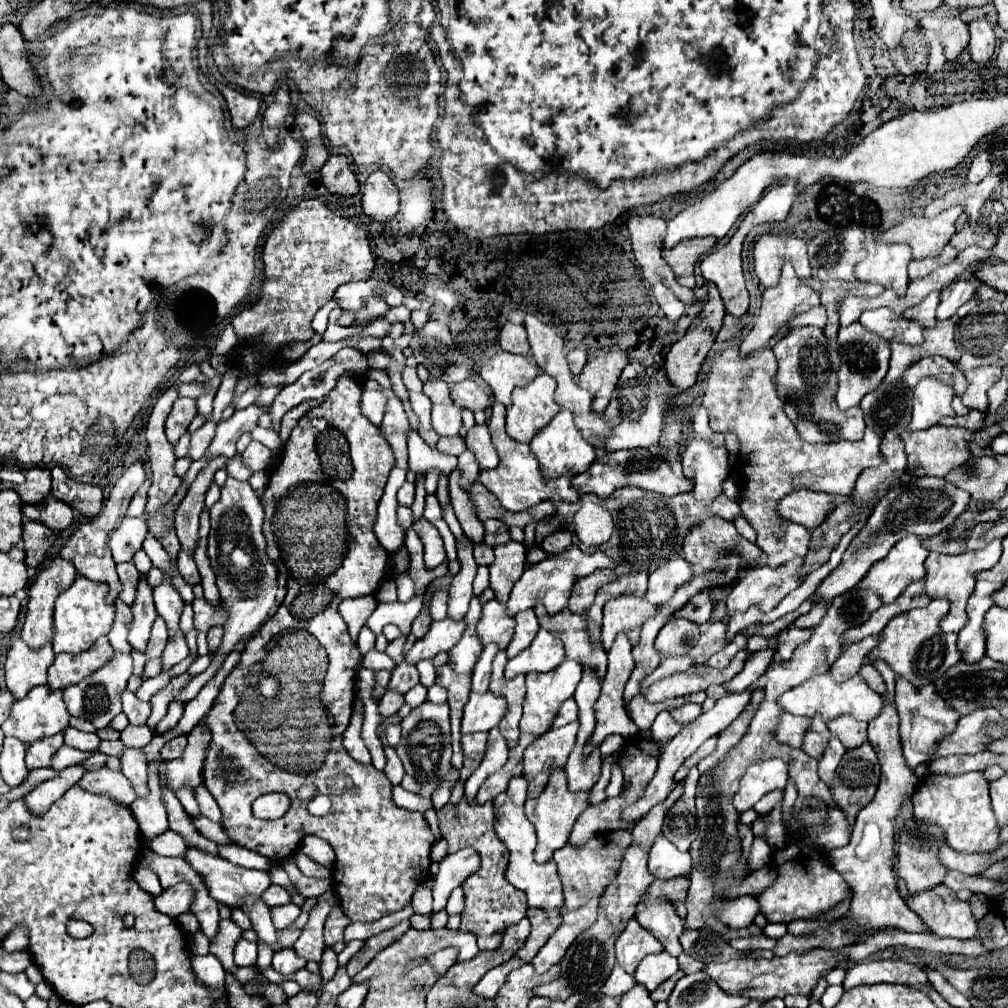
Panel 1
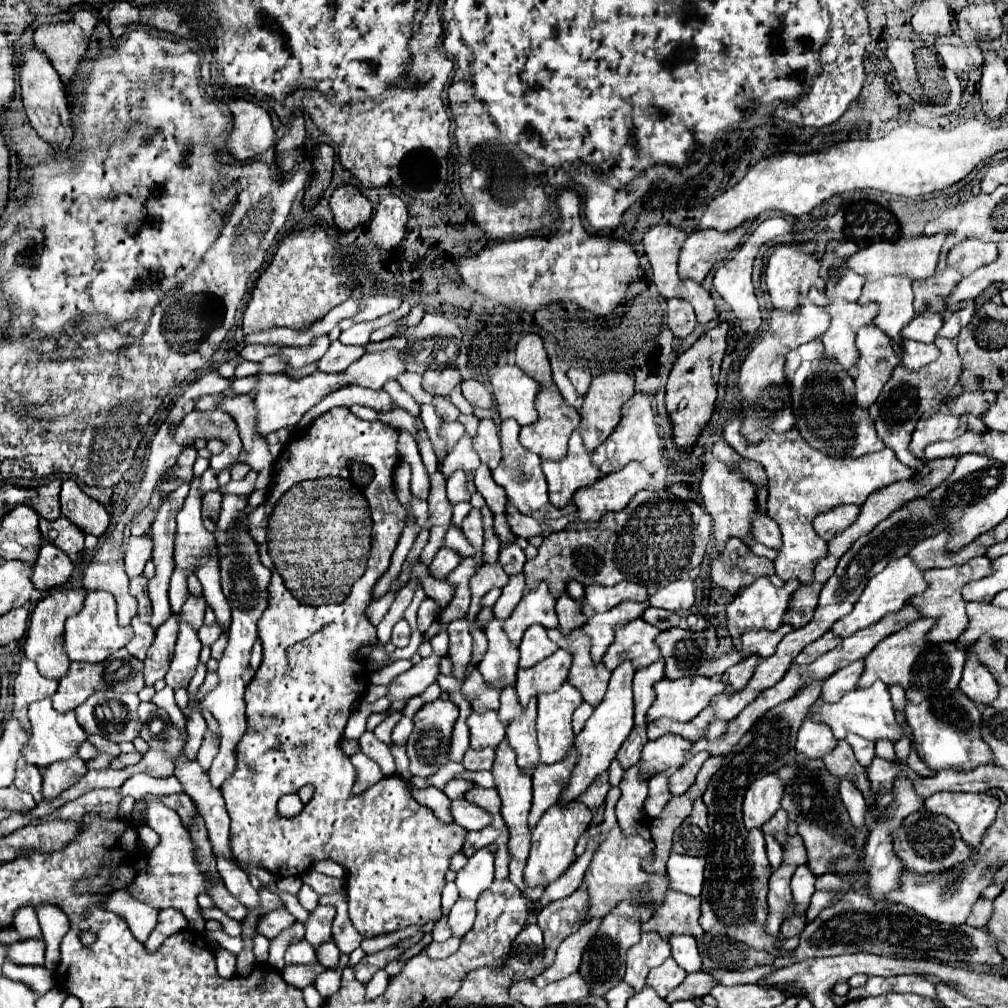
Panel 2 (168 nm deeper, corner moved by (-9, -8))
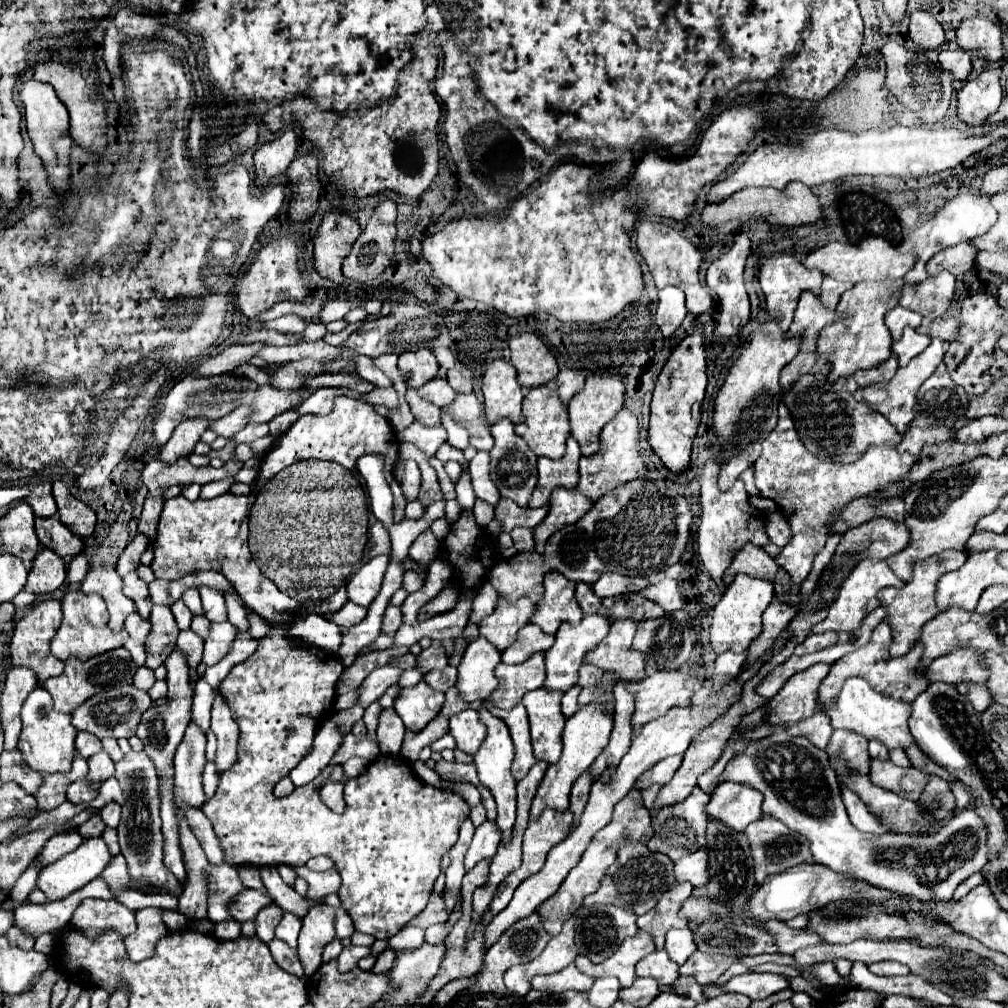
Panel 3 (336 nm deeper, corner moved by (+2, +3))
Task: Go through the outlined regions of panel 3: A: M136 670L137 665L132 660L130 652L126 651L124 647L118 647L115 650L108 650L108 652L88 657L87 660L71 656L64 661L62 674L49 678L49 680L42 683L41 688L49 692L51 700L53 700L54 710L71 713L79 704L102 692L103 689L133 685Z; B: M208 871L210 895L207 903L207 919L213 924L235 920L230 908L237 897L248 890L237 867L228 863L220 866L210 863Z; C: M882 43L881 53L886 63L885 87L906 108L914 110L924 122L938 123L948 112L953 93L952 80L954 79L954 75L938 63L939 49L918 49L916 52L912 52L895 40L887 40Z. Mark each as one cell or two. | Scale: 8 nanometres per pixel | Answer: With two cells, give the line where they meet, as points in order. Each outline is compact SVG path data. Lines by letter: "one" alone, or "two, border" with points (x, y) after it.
A: one
B: one
C: one

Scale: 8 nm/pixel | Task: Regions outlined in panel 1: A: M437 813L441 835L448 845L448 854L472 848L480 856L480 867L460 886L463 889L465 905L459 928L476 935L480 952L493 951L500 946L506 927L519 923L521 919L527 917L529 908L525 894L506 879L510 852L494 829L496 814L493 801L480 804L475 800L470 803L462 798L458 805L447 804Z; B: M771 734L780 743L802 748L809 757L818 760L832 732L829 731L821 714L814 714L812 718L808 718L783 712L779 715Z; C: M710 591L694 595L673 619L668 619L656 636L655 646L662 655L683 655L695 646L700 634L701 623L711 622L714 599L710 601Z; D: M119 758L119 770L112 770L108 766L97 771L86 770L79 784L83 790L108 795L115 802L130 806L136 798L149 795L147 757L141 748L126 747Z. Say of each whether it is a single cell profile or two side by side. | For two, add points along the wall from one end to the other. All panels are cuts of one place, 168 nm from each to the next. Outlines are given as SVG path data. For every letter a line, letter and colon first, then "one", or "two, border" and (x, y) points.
A: one
B: two, border (811, 718), (804, 731), (801, 747)
C: two, border (675, 617), (687, 618), (697, 625)
D: two, border (118, 770), (132, 784), (137, 797)

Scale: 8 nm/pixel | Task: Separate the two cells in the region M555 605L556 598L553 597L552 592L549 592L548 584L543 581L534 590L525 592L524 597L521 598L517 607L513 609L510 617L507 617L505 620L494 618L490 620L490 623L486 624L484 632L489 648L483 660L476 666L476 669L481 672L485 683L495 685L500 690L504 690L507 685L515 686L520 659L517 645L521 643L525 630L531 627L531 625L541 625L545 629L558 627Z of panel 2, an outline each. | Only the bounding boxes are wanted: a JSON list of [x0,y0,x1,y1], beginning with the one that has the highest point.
[[503,581,557,643],[476,620,520,690]]

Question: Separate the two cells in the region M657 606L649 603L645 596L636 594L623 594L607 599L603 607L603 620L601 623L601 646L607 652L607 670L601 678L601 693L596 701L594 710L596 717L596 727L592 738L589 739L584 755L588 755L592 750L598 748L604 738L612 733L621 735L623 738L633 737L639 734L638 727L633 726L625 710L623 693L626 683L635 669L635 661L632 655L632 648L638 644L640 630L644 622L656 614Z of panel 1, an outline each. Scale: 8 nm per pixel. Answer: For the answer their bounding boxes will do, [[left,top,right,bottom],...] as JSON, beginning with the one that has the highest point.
[[601,594,657,651],[584,632,639,755]]

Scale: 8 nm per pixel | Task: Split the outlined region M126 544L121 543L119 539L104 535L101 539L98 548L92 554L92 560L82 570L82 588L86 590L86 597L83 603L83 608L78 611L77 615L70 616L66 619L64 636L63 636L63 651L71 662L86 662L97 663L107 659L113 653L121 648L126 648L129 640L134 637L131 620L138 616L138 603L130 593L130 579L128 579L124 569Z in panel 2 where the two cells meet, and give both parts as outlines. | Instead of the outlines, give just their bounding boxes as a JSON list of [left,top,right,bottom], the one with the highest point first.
[[82,535,138,627],[63,591,134,663]]

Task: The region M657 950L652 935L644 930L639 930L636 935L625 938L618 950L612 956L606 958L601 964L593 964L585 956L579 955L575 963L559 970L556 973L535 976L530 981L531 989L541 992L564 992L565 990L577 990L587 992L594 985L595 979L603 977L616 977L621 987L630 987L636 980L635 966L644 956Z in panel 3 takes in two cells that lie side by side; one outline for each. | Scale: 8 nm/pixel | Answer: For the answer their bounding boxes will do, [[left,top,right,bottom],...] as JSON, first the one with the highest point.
[[575,930,657,987],[530,963,594,993]]

